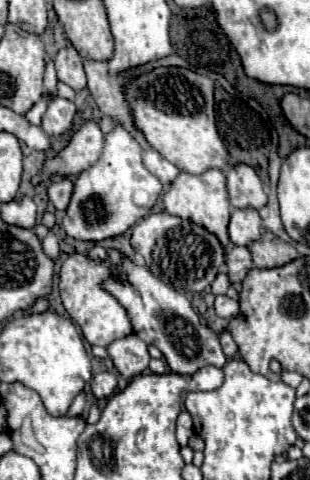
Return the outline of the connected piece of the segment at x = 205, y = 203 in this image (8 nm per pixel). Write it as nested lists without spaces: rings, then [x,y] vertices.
[[[211,168],[211,170],[207,170],[207,172],[199,174],[199,176],[179,172],[179,176],[171,182],[169,190],[163,194],[163,204],[165,204],[165,210],[169,214],[179,216],[179,218],[189,218],[189,220],[193,220],[197,224],[203,224],[223,244],[229,242],[227,224],[229,224],[229,216],[231,216],[231,204],[229,204],[229,198],[227,198],[223,170]]]

